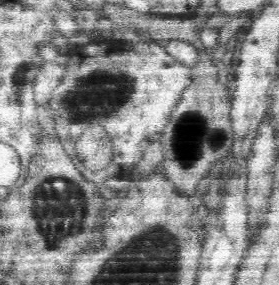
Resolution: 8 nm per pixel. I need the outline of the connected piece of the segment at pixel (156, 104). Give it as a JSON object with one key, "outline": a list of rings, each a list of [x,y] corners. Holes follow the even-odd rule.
{"outline":[[[121,38],[115,42],[117,44],[113,44],[111,48],[101,48],[103,41],[99,44],[99,40],[91,40],[91,43],[86,45],[87,48],[83,45],[83,48],[71,49],[68,52],[70,55],[69,64],[65,66],[66,77],[54,90],[49,108],[51,116],[54,117],[58,138],[69,158],[72,158],[74,163],[77,162],[77,168],[81,170],[81,174],[85,174],[85,178],[101,184],[105,184],[107,176],[128,174],[141,160],[147,146],[151,142],[160,140],[163,129],[171,118],[173,108],[177,106],[183,90],[189,86],[195,75],[194,67],[190,68],[185,66],[184,62],[177,62],[165,50],[164,43],[158,44],[155,41],[142,43],[139,40],[139,42],[123,41],[121,44]],[[91,125],[103,127],[111,137],[114,146],[113,160],[105,168],[95,168],[95,170],[87,168],[75,152],[79,136],[85,128]]]}

